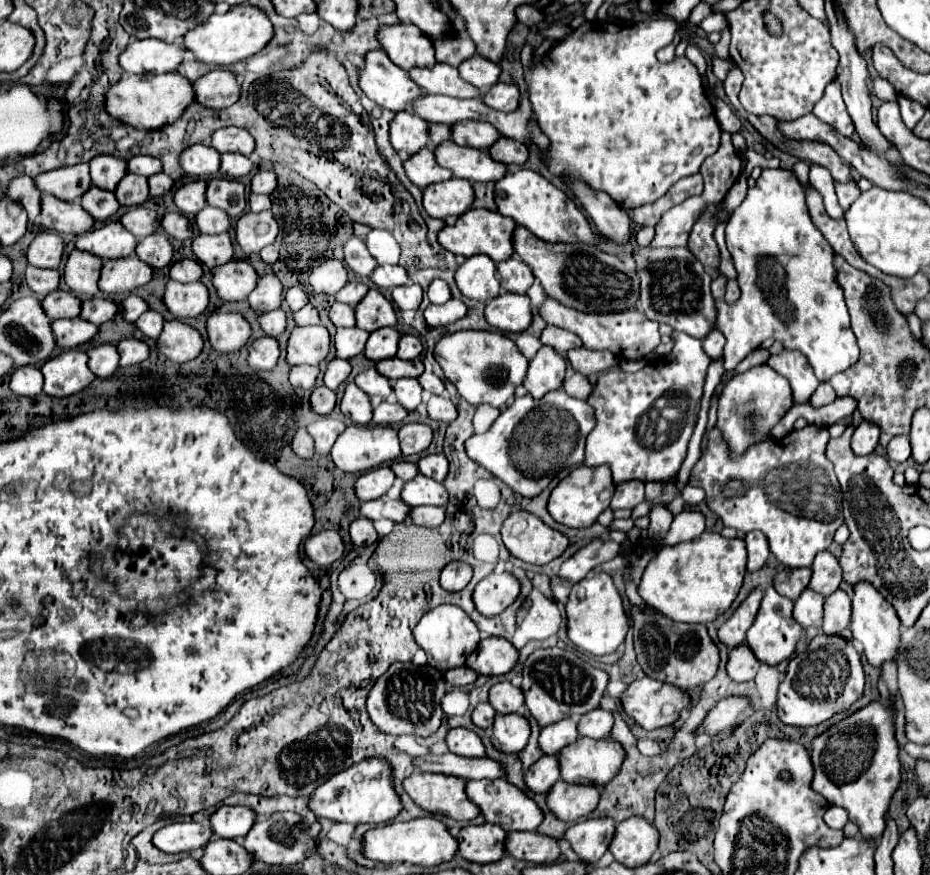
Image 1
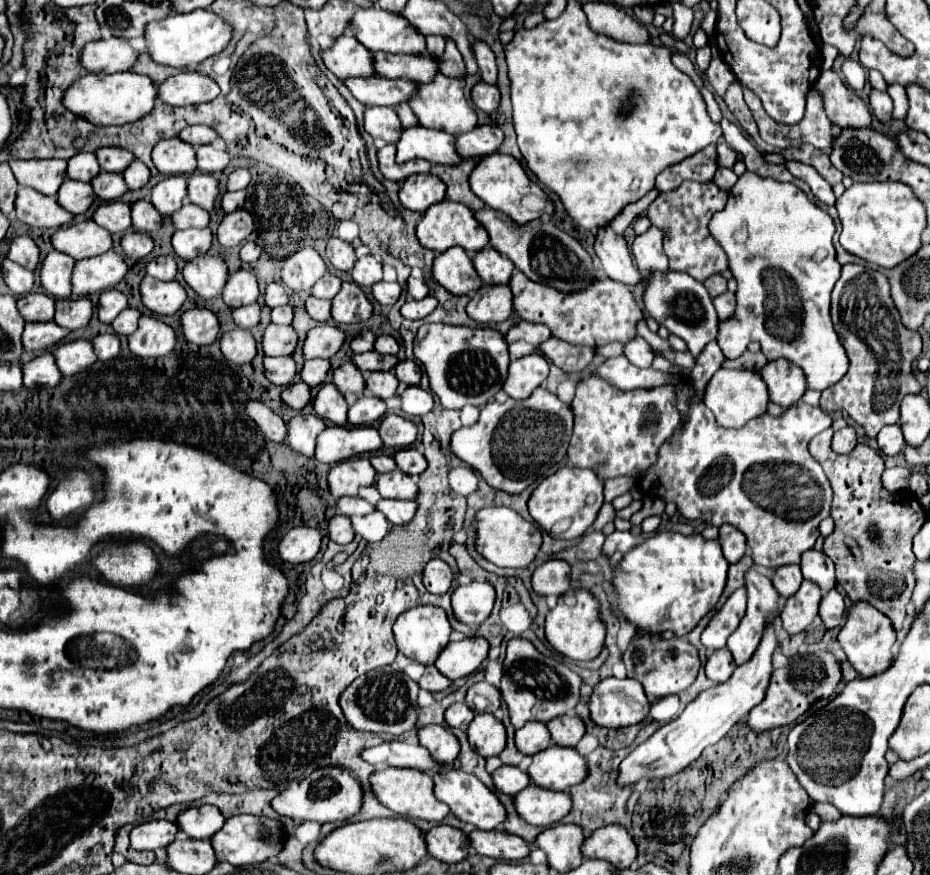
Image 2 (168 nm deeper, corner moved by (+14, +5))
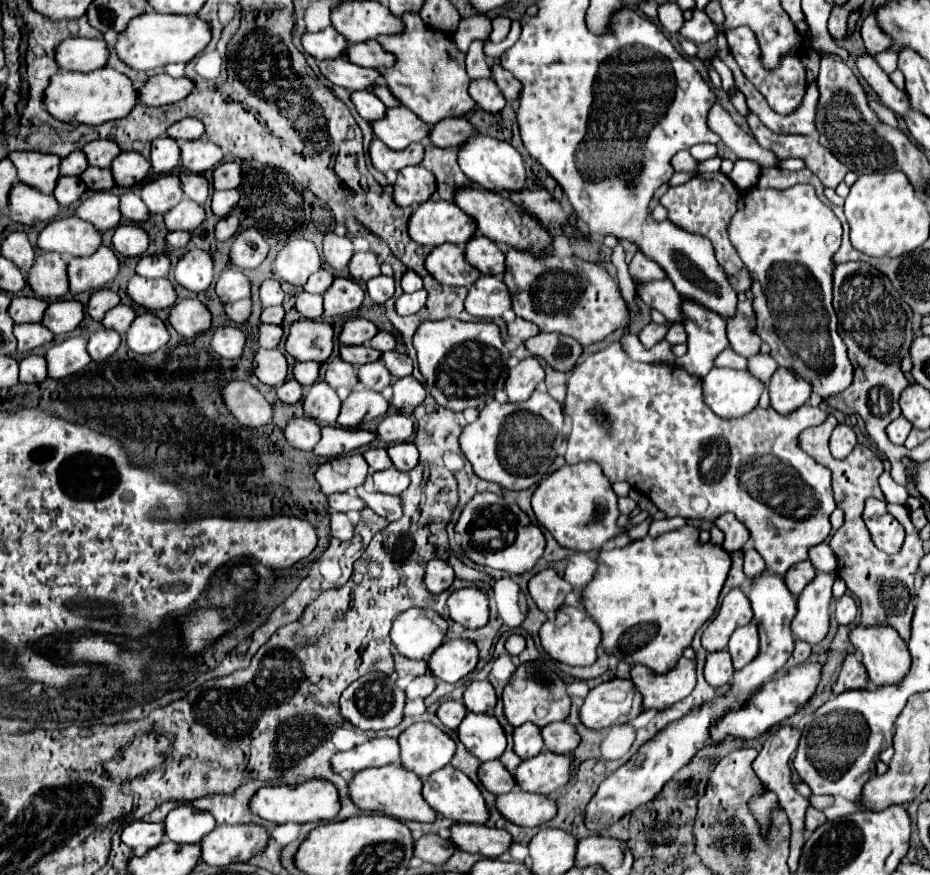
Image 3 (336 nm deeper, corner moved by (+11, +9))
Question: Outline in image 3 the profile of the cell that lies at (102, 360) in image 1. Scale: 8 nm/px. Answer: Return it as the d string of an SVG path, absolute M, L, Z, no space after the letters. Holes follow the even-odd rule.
M72 336L60 344L54 344L46 352L48 360L48 376L50 378L64 378L83 372L90 364L90 356L86 350L84 336Z

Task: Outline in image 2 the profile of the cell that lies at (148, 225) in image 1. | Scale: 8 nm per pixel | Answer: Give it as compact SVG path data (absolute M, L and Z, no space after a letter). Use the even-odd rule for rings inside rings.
M113 200L113 202L105 202L101 204L95 214L93 220L103 226L105 230L109 230L111 234L115 232L127 232L131 228L131 220L129 220L129 204L121 202L121 200Z

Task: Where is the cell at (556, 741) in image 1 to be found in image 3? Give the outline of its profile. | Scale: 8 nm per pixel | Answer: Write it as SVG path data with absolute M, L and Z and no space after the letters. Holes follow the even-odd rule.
M522 724L514 728L514 752L520 758L532 758L544 750L544 742L540 740L540 728L536 724Z

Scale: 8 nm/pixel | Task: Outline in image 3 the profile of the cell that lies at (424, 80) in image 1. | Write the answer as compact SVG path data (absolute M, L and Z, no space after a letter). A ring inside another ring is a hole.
M366 40L366 42L360 42L360 44L352 44L346 52L348 60L358 64L358 66L364 66L364 68L390 68L396 58L390 54L390 52L384 52L384 48L376 42L376 40Z

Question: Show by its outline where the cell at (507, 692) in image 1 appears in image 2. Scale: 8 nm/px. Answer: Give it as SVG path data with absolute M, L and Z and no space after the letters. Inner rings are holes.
M475 682L467 690L465 702L475 714L495 712L501 706L501 692L495 686L487 684L487 682Z

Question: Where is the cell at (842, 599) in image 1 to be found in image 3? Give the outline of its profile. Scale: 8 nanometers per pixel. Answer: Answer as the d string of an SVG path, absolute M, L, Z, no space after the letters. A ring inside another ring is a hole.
M848 594L840 596L838 602L836 602L834 616L836 616L838 624L850 624L854 620L854 616L856 616L856 602L854 602L854 598L848 596Z

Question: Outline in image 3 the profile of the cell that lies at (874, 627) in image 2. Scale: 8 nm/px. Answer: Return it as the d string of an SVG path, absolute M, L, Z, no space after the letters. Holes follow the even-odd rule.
M856 626L848 634L852 646L862 654L862 664L866 666L868 678L874 686L882 684L896 684L900 682L908 668L910 668L910 652L906 648L906 642L900 638L900 634L894 628L888 626Z

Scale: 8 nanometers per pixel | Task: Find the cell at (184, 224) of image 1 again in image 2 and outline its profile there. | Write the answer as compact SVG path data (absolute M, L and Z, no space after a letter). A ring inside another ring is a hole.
M139 200L139 202L131 204L131 222L133 222L135 230L155 232L161 228L163 216L147 200Z

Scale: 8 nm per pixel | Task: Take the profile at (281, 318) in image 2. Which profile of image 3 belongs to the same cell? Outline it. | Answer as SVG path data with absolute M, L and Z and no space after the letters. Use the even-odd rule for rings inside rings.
M282 306L264 308L260 320L262 320L262 322L268 322L268 324L282 324L282 320L284 320L284 308L282 308Z

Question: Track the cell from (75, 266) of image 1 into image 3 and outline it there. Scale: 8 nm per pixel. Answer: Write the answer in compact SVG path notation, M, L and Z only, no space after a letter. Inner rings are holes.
M44 252L26 274L26 282L40 298L62 298L68 294L66 266L66 260L58 252Z

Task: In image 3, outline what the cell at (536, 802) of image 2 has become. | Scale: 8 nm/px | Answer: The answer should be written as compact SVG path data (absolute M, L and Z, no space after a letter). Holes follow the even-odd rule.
M514 788L508 794L498 796L498 810L518 826L540 826L552 816L556 816L556 802L544 794L528 794L520 788Z

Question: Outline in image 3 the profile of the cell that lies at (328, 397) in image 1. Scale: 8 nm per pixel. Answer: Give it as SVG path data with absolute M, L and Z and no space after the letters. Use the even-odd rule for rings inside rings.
M286 380L278 390L278 398L282 400L282 402L286 402L286 404L296 404L298 400L302 400L302 394L304 394L304 388L302 388L302 384L298 382L298 380Z

